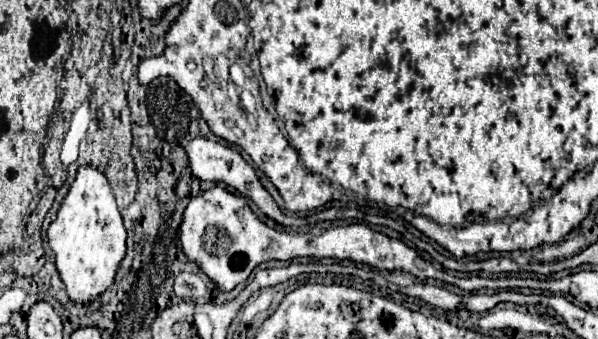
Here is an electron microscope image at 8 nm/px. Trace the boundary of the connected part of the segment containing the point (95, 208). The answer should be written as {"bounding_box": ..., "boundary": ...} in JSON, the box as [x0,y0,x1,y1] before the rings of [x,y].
{"bounding_box":[48,164,126,304],"boundary":[[[90,164],[80,166],[58,210],[58,218],[48,228],[48,242],[56,254],[56,268],[74,302],[88,304],[112,286],[118,264],[126,254],[124,240],[126,230],[106,176]]]}

